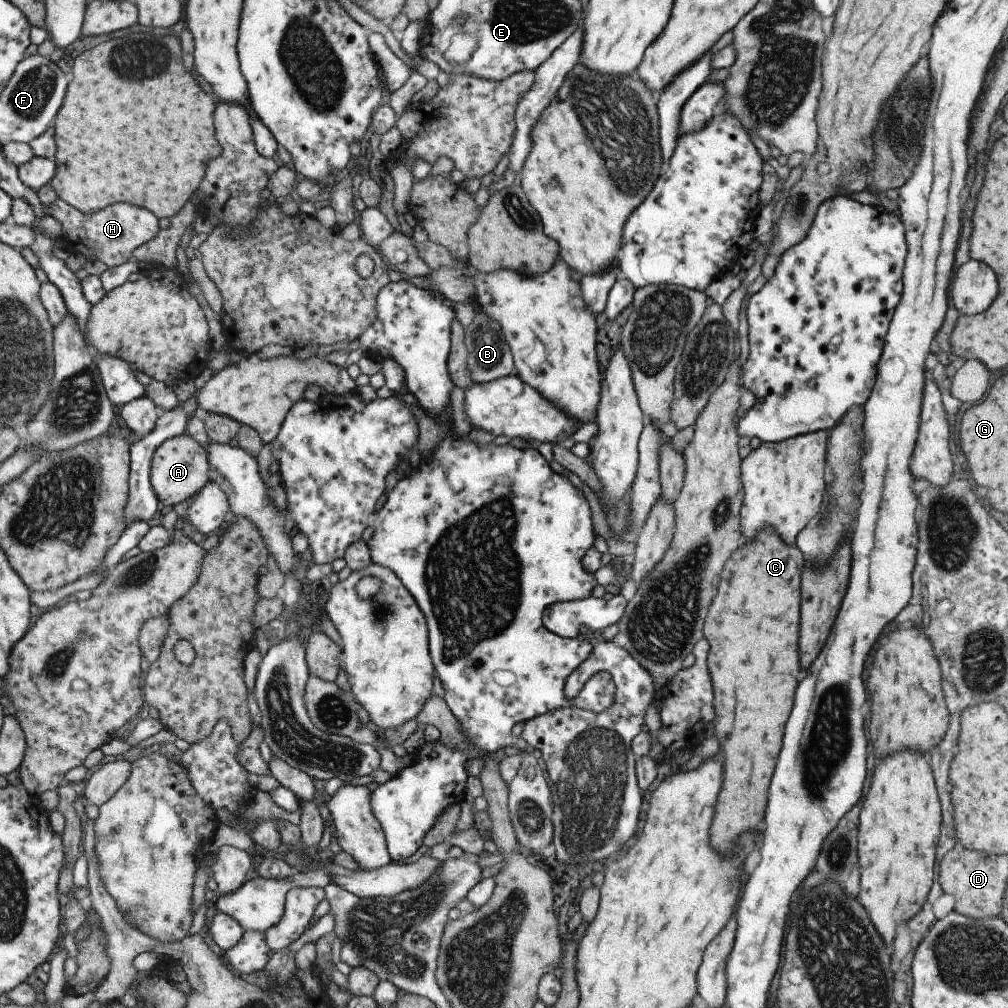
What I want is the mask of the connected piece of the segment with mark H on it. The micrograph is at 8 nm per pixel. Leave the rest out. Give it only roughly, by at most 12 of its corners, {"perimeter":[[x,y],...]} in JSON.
{"perimeter":[[56,198],[43,205],[63,238],[95,242],[108,267],[160,230],[150,210],[115,203],[88,215]]}

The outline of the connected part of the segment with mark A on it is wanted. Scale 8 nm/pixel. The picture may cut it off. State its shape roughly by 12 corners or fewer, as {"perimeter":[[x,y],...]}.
{"perimeter":[[188,434],[153,451],[150,483],[165,506],[208,482],[204,448]]}

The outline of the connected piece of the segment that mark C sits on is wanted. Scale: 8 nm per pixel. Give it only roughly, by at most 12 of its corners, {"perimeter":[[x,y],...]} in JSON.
{"perimeter":[[797,546],[723,563],[702,636],[725,752],[711,846],[761,820],[799,676]]}

